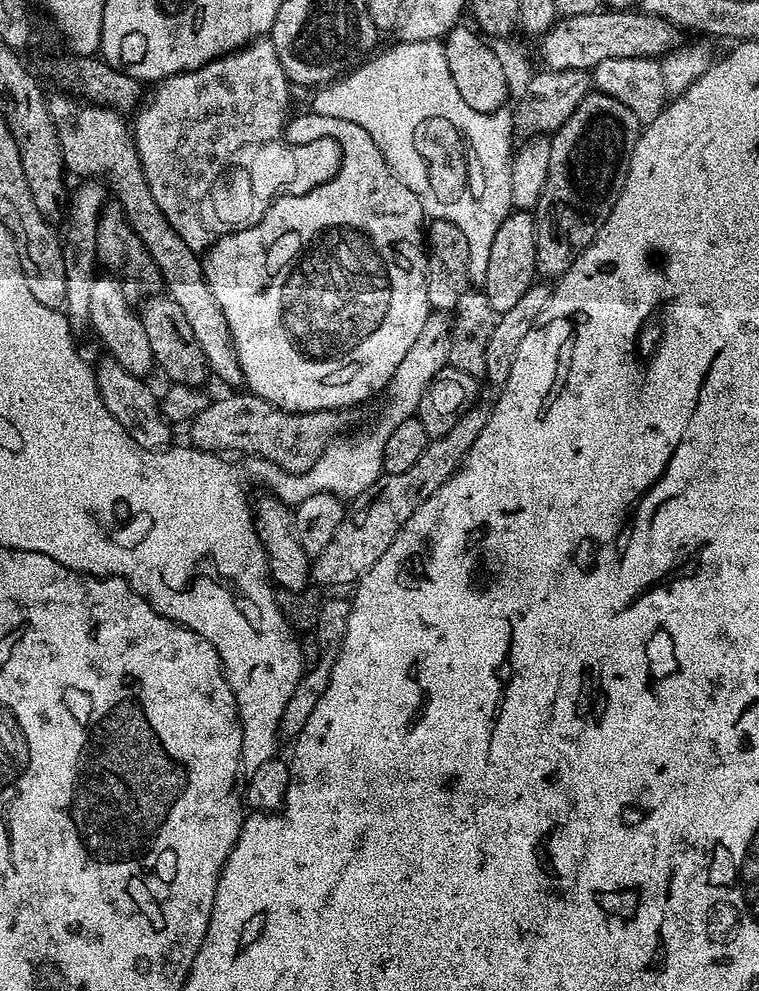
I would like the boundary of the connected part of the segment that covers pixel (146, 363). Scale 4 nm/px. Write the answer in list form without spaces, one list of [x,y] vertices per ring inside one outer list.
[[[108,274],[97,275],[96,281],[90,293],[90,318],[88,323],[91,331],[96,331],[96,336],[102,343],[108,347],[107,355],[111,359],[117,360],[127,372],[132,372],[135,376],[141,378],[147,377],[147,372],[154,368],[152,351],[150,350],[150,337],[146,335],[146,326],[144,325],[141,313],[136,312],[128,305],[128,296],[124,293],[125,285],[119,279],[113,278]]]

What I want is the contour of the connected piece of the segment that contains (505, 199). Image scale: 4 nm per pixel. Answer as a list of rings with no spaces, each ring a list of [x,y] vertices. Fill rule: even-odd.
[[[435,40],[409,44],[396,42],[393,48],[379,52],[347,74],[317,87],[314,111],[362,126],[362,130],[374,138],[384,161],[388,163],[388,169],[410,190],[414,190],[425,213],[432,220],[454,222],[454,226],[466,234],[466,246],[470,246],[468,275],[483,278],[486,262],[490,262],[494,234],[498,234],[498,226],[502,226],[508,213],[513,211],[510,198],[514,159],[512,112],[479,112],[474,110],[474,106],[466,106],[466,98],[462,98],[462,94],[458,94],[458,86],[454,86],[443,43]]]

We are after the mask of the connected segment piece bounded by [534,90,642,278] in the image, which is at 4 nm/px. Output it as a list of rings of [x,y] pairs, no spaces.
[[[595,90],[589,91],[584,101],[570,114],[570,118],[550,136],[550,174],[534,209],[536,222],[536,271],[541,277],[559,278],[584,253],[586,246],[612,213],[614,202],[628,177],[632,151],[642,131],[638,117],[622,102]]]

